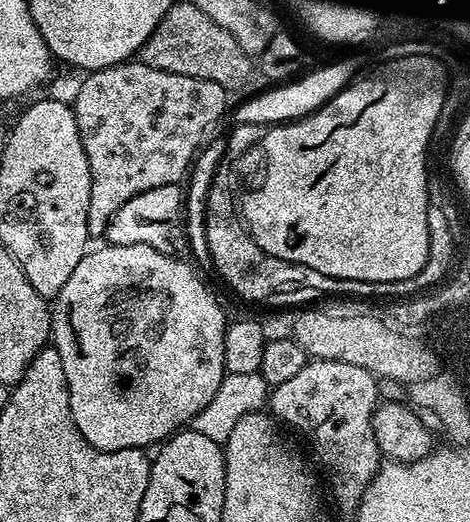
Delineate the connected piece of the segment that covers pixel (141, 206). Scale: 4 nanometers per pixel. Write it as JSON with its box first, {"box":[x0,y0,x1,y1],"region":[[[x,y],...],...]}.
{"box":[105,182,188,256],"region":[[[178,182],[165,184],[161,188],[149,188],[149,192],[141,192],[133,196],[133,200],[125,200],[117,212],[109,220],[105,231],[105,238],[110,245],[124,246],[125,244],[145,244],[162,254],[183,256],[188,253],[187,227],[185,225],[185,190]]]}

